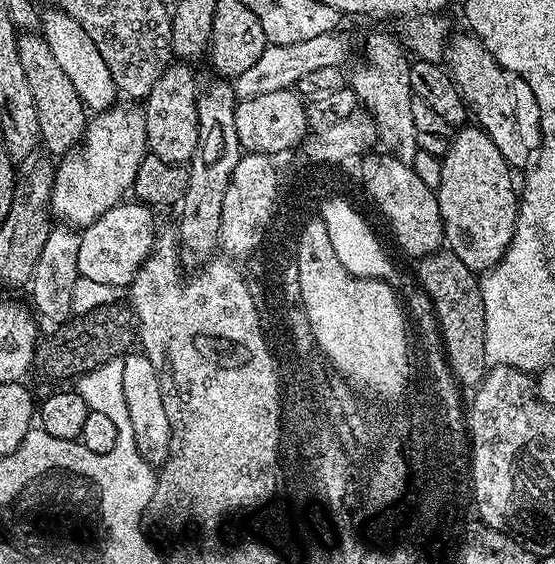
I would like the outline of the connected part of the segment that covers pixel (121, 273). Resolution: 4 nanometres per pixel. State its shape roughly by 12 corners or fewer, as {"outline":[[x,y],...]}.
{"outline":[[124,201],[84,228],[79,274],[130,288],[156,242],[152,212]]}

